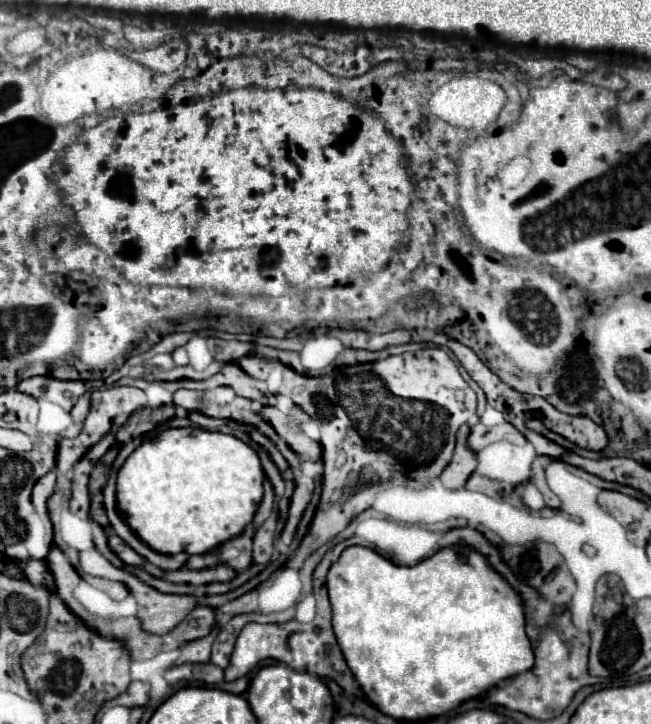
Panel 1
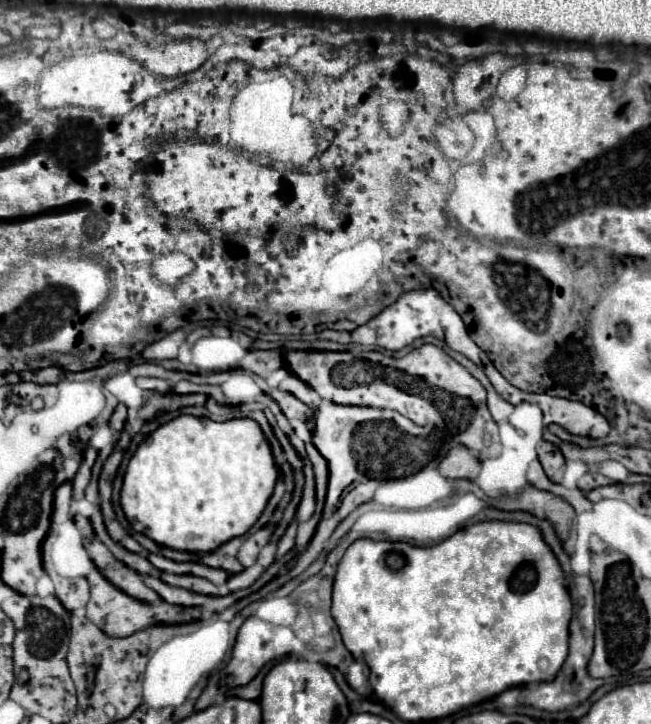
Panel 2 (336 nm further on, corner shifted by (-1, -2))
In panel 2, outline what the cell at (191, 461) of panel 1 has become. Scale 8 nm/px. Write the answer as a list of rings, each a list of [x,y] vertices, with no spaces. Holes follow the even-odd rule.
[[[178,416],[154,430],[130,458],[120,504],[132,528],[156,544],[184,552],[212,552],[224,542],[246,534],[256,524],[276,480],[278,466],[258,422],[250,418],[214,422],[210,418]]]

